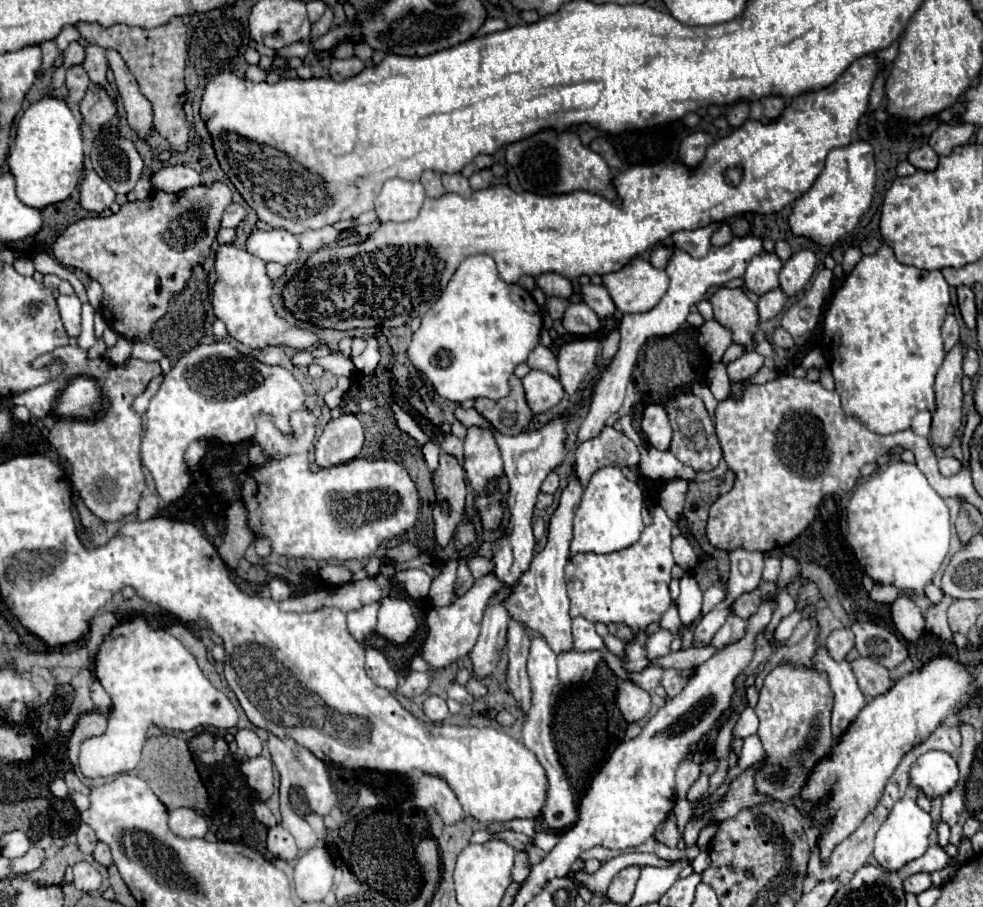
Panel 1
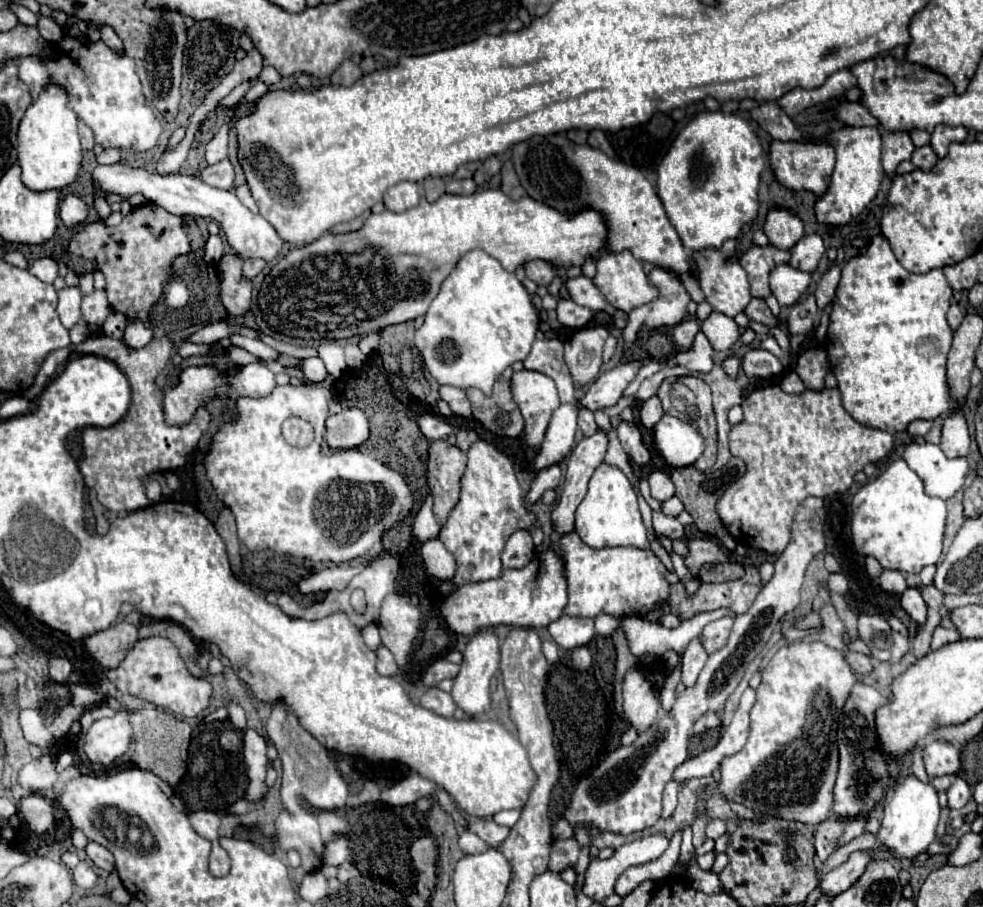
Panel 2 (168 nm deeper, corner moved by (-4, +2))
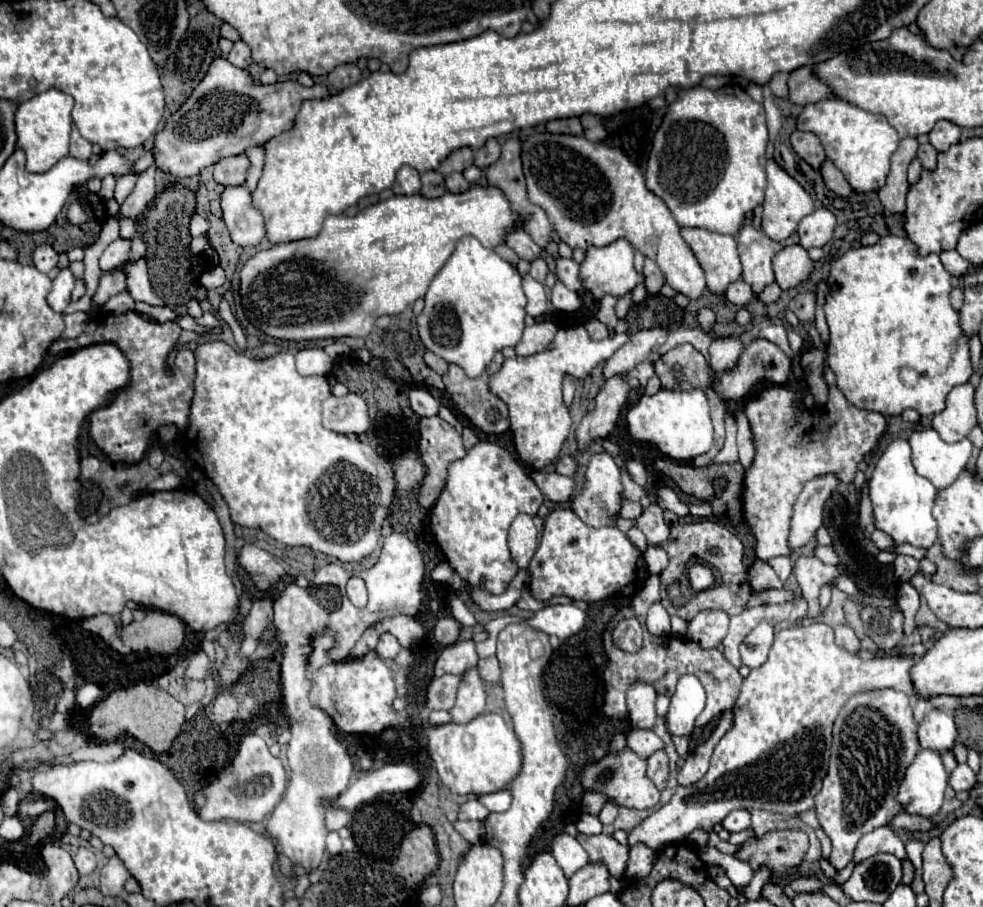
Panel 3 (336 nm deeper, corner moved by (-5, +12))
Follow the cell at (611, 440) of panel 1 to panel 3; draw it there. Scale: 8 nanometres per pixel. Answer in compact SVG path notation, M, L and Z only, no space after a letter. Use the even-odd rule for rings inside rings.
M539 322L525 328L523 340L515 346L517 356L531 356L549 350L553 338L557 334L557 326L553 322Z

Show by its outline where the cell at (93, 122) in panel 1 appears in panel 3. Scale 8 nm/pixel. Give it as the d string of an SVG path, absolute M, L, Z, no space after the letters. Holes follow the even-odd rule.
M73 128L73 134L71 134L71 152L69 152L69 156L73 156L73 158L79 158L79 160L87 160L87 158L91 158L91 142L89 140L85 140L81 134L79 134L79 130L77 128Z

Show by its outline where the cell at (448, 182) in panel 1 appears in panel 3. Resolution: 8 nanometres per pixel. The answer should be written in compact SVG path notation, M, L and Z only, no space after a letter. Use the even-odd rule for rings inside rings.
M455 172L447 176L447 190L449 192L465 192L469 188L469 182L463 178L463 174Z

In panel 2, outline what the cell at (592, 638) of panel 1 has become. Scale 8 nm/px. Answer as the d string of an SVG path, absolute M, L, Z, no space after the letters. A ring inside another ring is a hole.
M562 614L562 618L550 622L548 632L560 648L572 650L572 648L584 646L592 640L594 620L590 620L590 618L572 618L572 616Z

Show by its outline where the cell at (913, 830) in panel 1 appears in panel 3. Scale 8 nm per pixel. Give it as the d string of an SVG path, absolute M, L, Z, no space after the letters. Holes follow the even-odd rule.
M919 750L913 764L905 772L901 786L899 786L897 802L903 806L903 812L929 818L941 810L945 786L947 786L947 774L945 774L941 756L937 752L931 752L931 750Z

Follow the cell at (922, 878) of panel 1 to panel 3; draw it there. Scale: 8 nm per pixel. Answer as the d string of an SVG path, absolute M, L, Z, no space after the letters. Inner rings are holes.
M881 826L881 828L865 834L859 840L859 844L857 844L855 852L853 852L853 862L861 864L863 860L869 860L871 856L875 856L879 852L889 852L889 854L897 856L899 860L907 860L905 844L897 836L897 832L891 830L889 826Z

